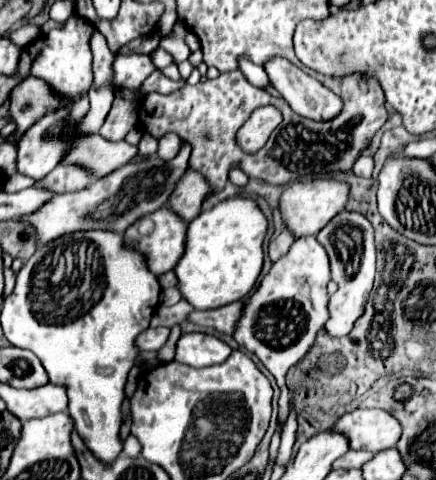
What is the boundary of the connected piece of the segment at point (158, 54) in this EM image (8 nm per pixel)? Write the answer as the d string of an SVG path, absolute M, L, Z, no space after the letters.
M156 48L156 50L152 52L152 60L154 60L154 64L156 64L158 70L162 70L162 68L166 68L166 66L170 66L170 64L176 64L174 58L172 58L164 48Z

